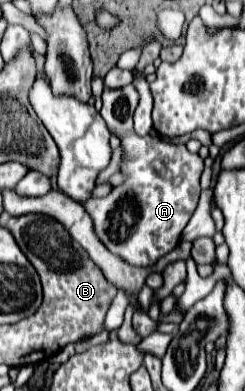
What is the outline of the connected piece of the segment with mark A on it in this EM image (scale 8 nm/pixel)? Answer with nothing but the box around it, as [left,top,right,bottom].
[85,85,203,267]

